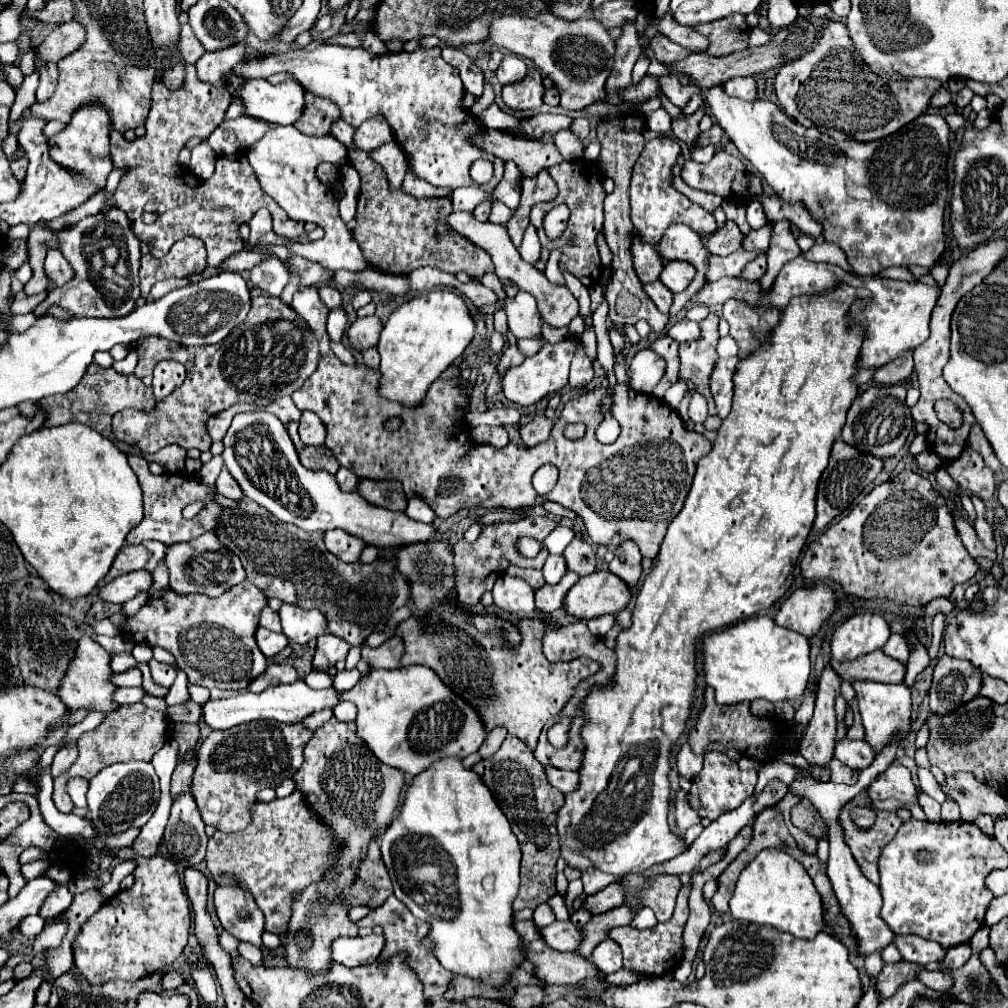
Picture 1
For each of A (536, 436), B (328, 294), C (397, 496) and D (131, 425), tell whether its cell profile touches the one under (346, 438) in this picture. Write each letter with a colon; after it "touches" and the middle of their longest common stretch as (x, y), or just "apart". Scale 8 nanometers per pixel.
A: touches (541, 441)
B: touches (321, 299)
C: touches (389, 480)
D: touches (317, 344)

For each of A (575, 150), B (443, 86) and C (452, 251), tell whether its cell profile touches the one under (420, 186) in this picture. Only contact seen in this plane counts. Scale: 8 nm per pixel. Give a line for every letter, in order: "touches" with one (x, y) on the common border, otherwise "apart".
A: apart
B: touches (429, 182)
C: touches (423, 197)

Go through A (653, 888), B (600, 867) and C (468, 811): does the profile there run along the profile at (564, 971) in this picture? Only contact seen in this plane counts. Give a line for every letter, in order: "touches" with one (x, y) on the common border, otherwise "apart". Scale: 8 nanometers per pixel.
A: apart
B: apart
C: touches (521, 939)

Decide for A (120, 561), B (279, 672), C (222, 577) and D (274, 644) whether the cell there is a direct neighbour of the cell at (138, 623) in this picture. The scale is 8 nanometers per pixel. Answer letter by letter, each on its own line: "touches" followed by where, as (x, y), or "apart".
A: apart
B: touches (259, 675)
C: touches (206, 593)
D: touches (257, 645)

